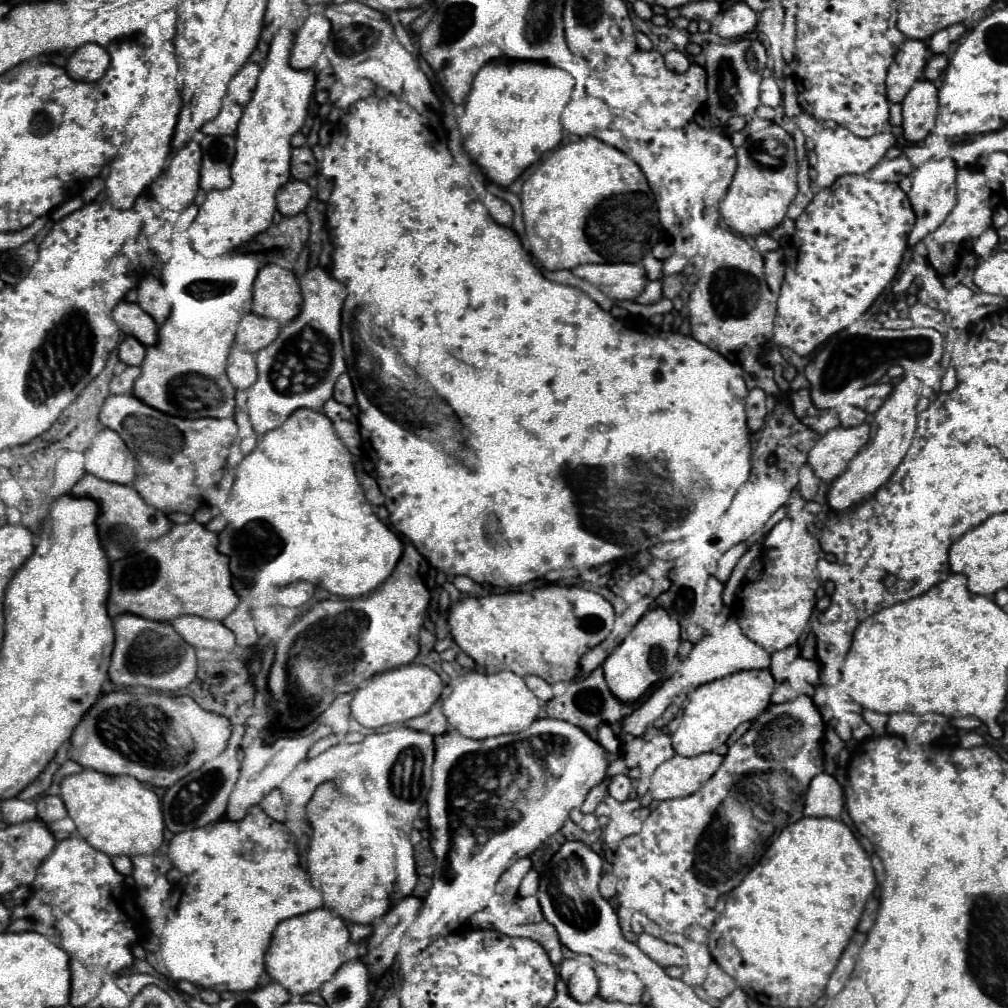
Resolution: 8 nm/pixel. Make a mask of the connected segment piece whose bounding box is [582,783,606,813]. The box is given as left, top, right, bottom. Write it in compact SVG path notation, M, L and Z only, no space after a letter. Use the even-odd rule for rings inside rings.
M602 783L602 785L594 787L592 791L588 791L588 795L586 795L584 803L582 803L582 807L588 807L588 809L582 809L582 811L584 813L592 813L594 807L604 799L604 795L606 795L606 783Z

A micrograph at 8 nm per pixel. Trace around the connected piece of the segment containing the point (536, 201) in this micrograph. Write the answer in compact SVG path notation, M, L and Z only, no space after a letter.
M582 137L576 143L566 143L552 151L552 155L526 179L522 207L526 221L522 241L536 263L546 271L574 269L580 263L640 263L640 253L644 259L662 239L654 195L644 173L628 155L608 143L600 143L596 137Z

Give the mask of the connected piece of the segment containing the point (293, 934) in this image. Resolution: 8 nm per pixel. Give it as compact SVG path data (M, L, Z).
M314 909L290 919L284 919L276 925L268 951L266 951L266 971L276 979L288 993L304 995L320 989L334 971L346 961L346 943L350 941L346 921L340 919L332 909Z

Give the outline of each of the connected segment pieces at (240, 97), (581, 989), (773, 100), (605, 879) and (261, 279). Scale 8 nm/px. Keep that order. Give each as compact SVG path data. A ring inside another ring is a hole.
M248 63L244 65L236 77L230 81L228 85L228 97L236 103L240 103L242 107L248 105L248 99L252 99L252 91L256 87L256 79L260 75L260 67L256 63Z
M590 965L578 967L578 971L568 979L568 995L578 1003L588 1003L598 995L598 981L594 979Z
M770 77L770 79L764 79L760 83L760 103L762 105L770 105L770 107L778 107L782 103L782 95L778 91L778 85L776 81Z
M606 873L606 875L602 875L602 881L600 881L600 891L602 891L602 895L604 895L606 899L612 899L612 897L618 893L616 883L618 883L618 877L616 877L614 873Z
M264 263L254 279L252 311L286 325L298 315L300 305L302 295L296 273L276 263Z

